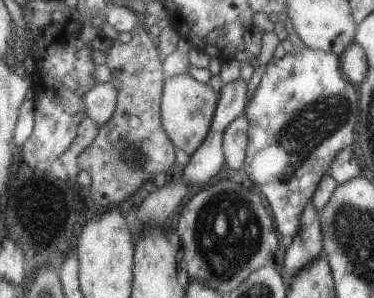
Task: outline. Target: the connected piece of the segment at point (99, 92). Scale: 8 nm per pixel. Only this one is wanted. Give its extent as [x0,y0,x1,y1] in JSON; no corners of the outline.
[85,82,118,126]

